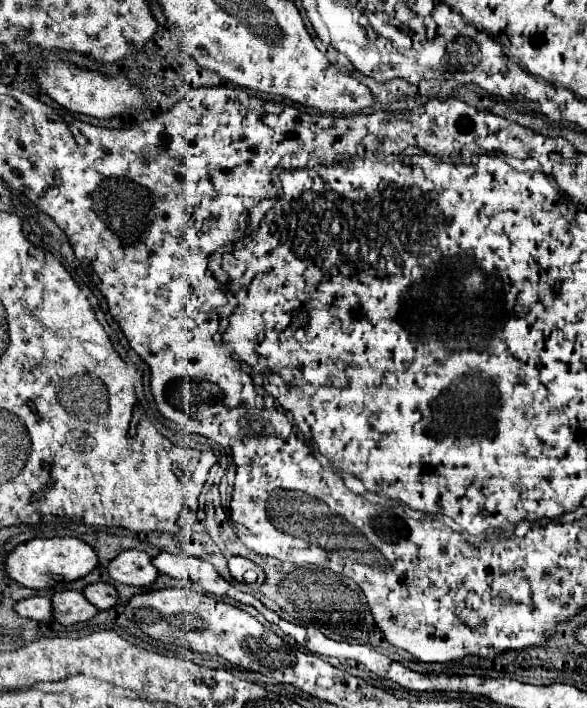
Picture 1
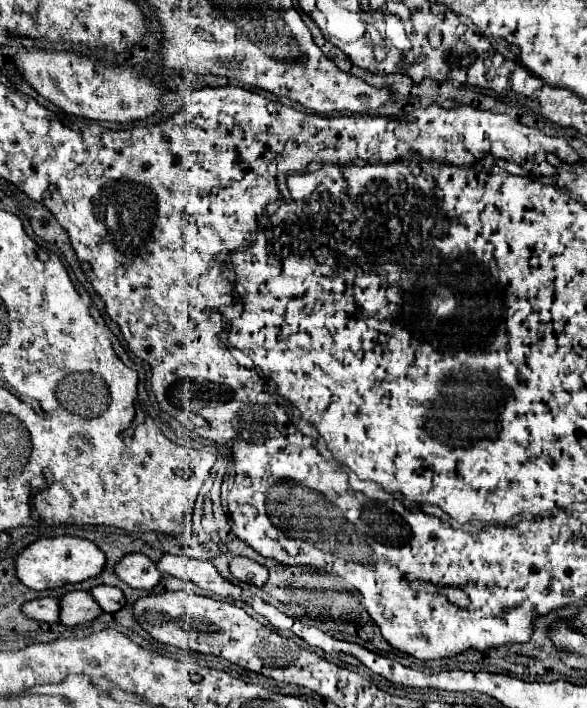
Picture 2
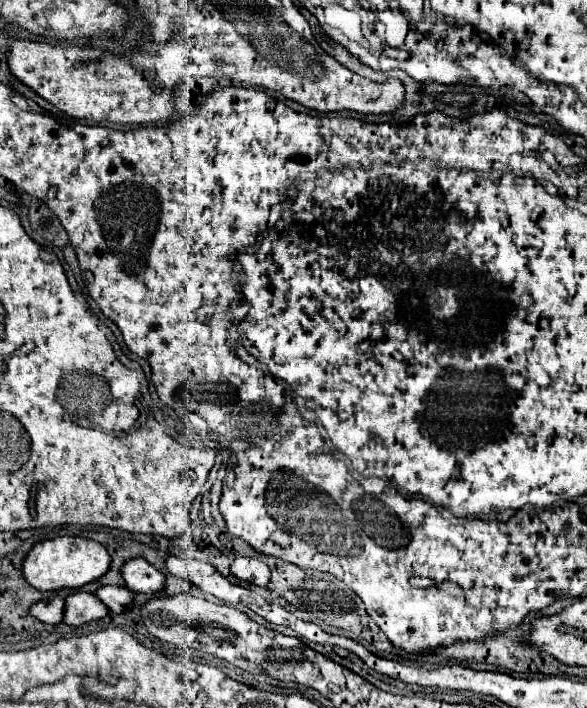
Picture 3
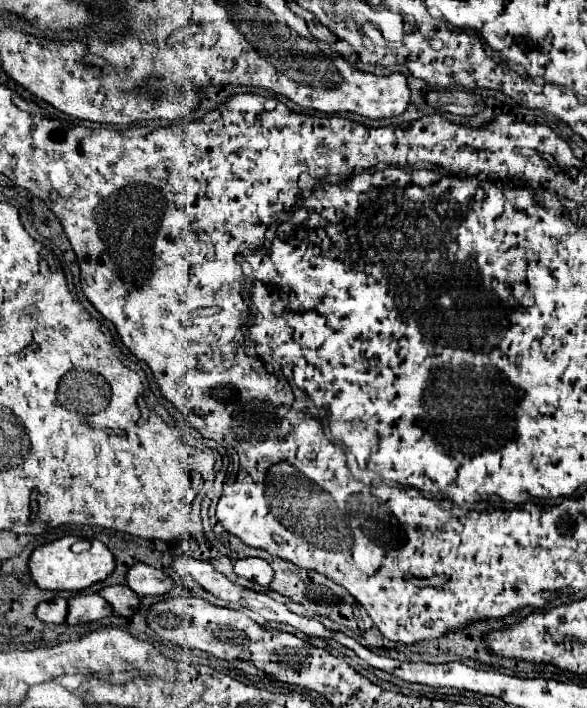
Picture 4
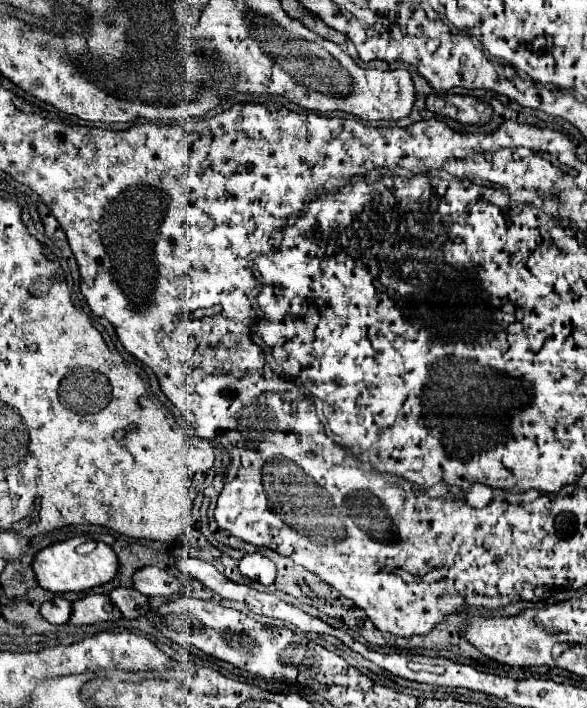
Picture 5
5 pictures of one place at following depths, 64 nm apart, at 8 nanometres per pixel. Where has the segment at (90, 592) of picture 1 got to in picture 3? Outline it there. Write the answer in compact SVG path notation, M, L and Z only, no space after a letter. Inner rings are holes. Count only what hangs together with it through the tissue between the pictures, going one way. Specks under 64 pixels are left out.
M102 586L96 590L96 596L112 614L120 614L132 606L132 592L120 586Z

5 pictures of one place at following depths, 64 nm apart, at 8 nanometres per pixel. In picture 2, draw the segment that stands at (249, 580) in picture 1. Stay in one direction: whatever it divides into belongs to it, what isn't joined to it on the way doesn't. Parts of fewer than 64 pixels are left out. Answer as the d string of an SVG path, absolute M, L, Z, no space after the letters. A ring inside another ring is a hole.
M236 556L230 562L230 572L235 584L250 584L258 588L262 588L268 578L268 570L262 564L244 556Z

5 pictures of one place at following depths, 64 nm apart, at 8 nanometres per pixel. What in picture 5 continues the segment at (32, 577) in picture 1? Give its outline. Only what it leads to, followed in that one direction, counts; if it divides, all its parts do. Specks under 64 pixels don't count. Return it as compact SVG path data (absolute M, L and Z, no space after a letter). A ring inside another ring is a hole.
M70 538L70 540L64 540L64 542L56 542L52 546L42 548L34 556L32 570L36 574L38 584L44 590L50 590L50 592L56 592L56 594L62 594L62 592L84 592L84 590L90 590L94 586L106 584L108 580L112 580L116 576L118 558L116 558L114 550L108 544L104 544L104 542L96 542L94 552L78 554L76 546L82 544L82 542L84 542L84 538Z

